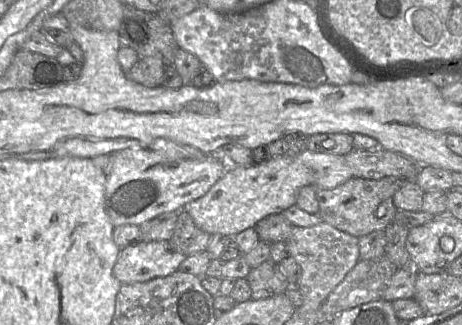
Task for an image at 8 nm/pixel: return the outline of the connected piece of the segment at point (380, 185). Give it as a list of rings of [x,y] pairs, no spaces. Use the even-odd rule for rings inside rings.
[[[353,177],[332,189],[316,189],[319,201],[318,215],[326,223],[355,237],[384,230],[393,222],[398,211],[393,196],[403,182],[405,181],[398,177],[380,179]]]

